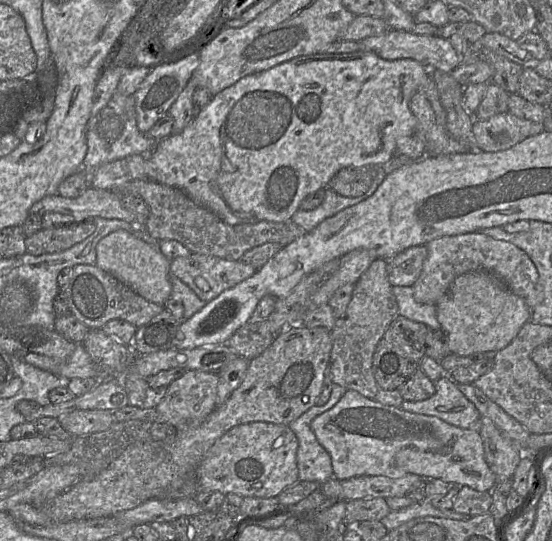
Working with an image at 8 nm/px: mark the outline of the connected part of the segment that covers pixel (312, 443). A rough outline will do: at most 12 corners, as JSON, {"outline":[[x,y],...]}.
{"outline":[[334,383],[326,404],[289,424],[298,439],[299,481],[322,484],[334,476],[330,454],[311,422],[347,389]]}

